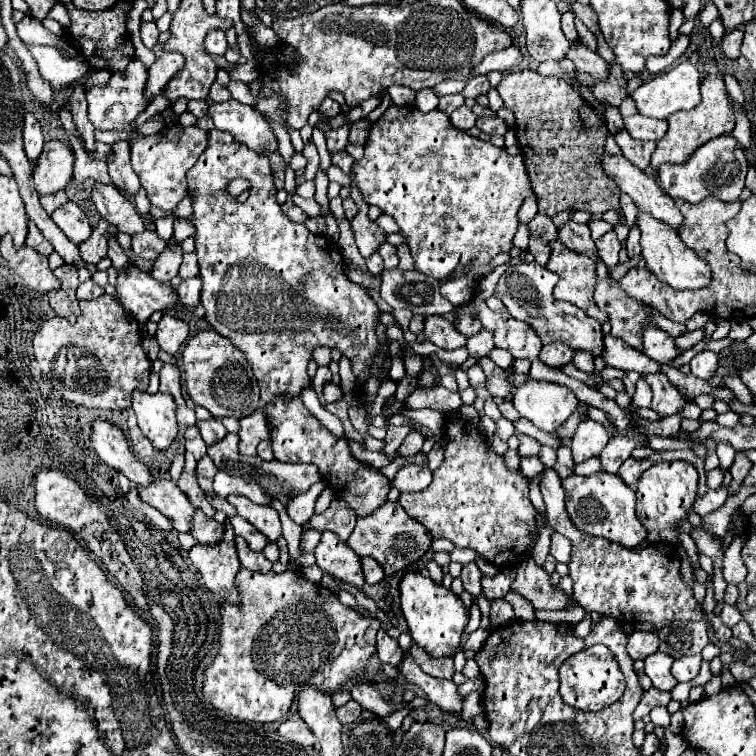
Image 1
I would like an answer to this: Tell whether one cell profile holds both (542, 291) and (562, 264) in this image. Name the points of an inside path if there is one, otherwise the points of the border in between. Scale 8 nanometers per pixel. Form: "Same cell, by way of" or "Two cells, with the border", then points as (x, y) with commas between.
Two cells, with the border (545, 265), (550, 272), (556, 273), (559, 276), (558, 283), (553, 291), (556, 300), (570, 302), (570, 304), (577, 306), (588, 316), (592, 317)

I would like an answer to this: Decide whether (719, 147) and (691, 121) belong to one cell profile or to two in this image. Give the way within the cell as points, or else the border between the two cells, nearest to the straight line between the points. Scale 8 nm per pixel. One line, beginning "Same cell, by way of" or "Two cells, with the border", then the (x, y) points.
Two cells, with the border (657, 171), (662, 164), (685, 164), (685, 161), (688, 161), (689, 157), (701, 145), (718, 136), (722, 136), (722, 134), (731, 134)

